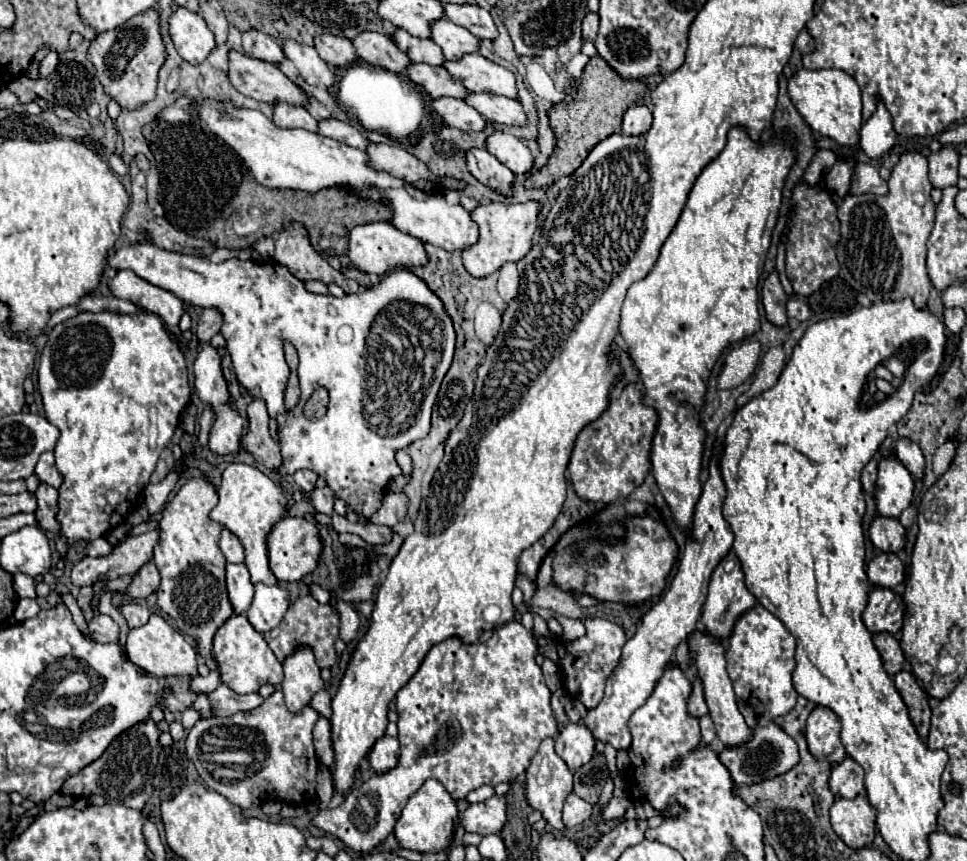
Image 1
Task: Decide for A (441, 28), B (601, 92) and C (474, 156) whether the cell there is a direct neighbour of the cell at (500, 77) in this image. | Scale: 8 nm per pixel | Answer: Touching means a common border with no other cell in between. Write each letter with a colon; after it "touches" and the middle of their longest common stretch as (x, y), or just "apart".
A: touches (462, 56)
B: apart
C: apart

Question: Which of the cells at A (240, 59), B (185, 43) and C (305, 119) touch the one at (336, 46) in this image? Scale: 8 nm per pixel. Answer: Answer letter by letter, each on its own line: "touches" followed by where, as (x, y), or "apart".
A: apart
B: apart
C: apart

